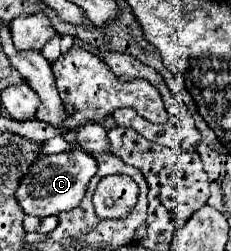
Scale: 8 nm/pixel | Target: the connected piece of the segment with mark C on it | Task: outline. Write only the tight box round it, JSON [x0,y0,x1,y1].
[17,148,97,218]

